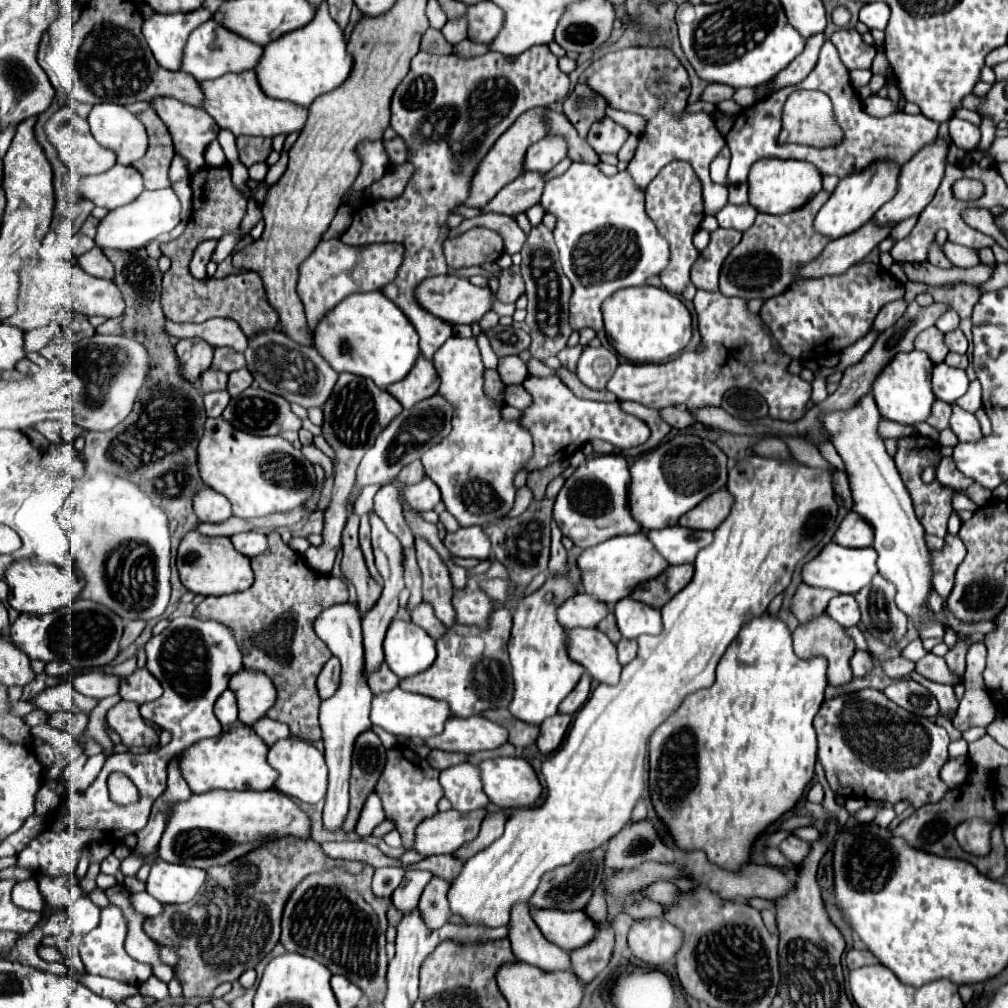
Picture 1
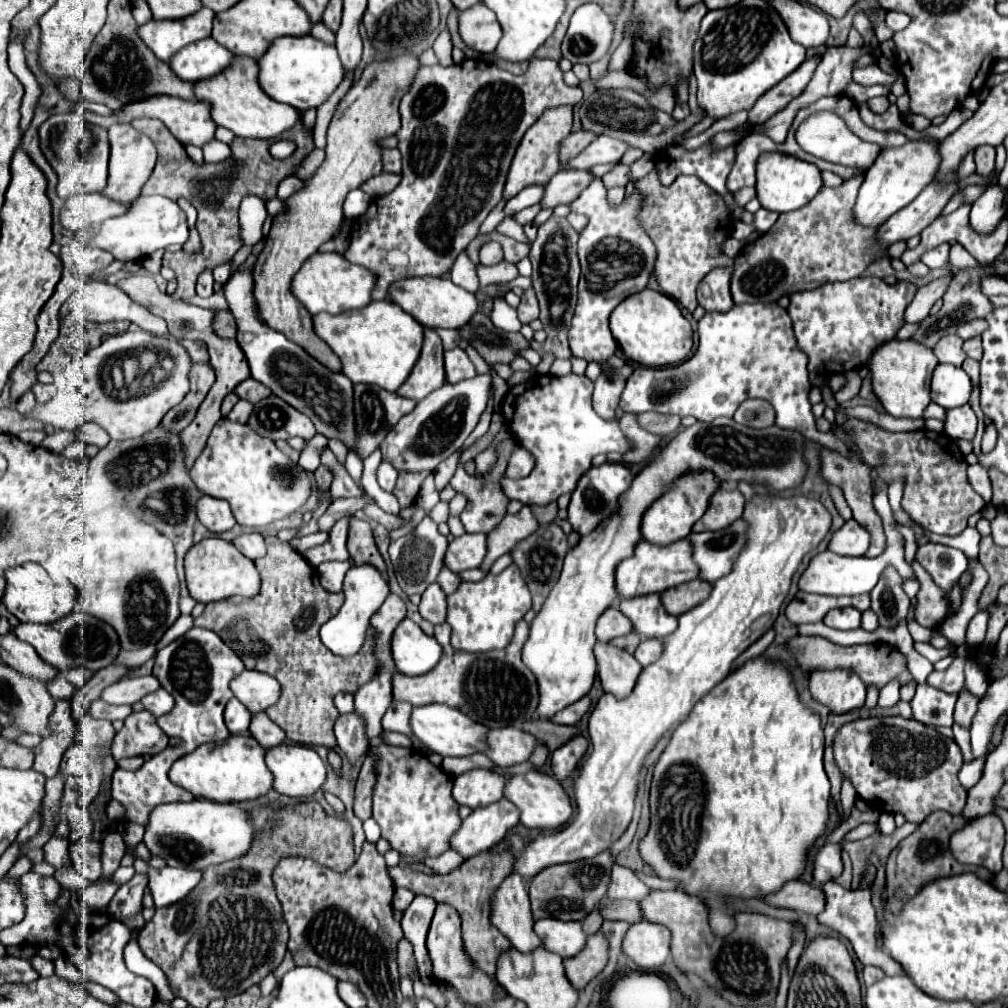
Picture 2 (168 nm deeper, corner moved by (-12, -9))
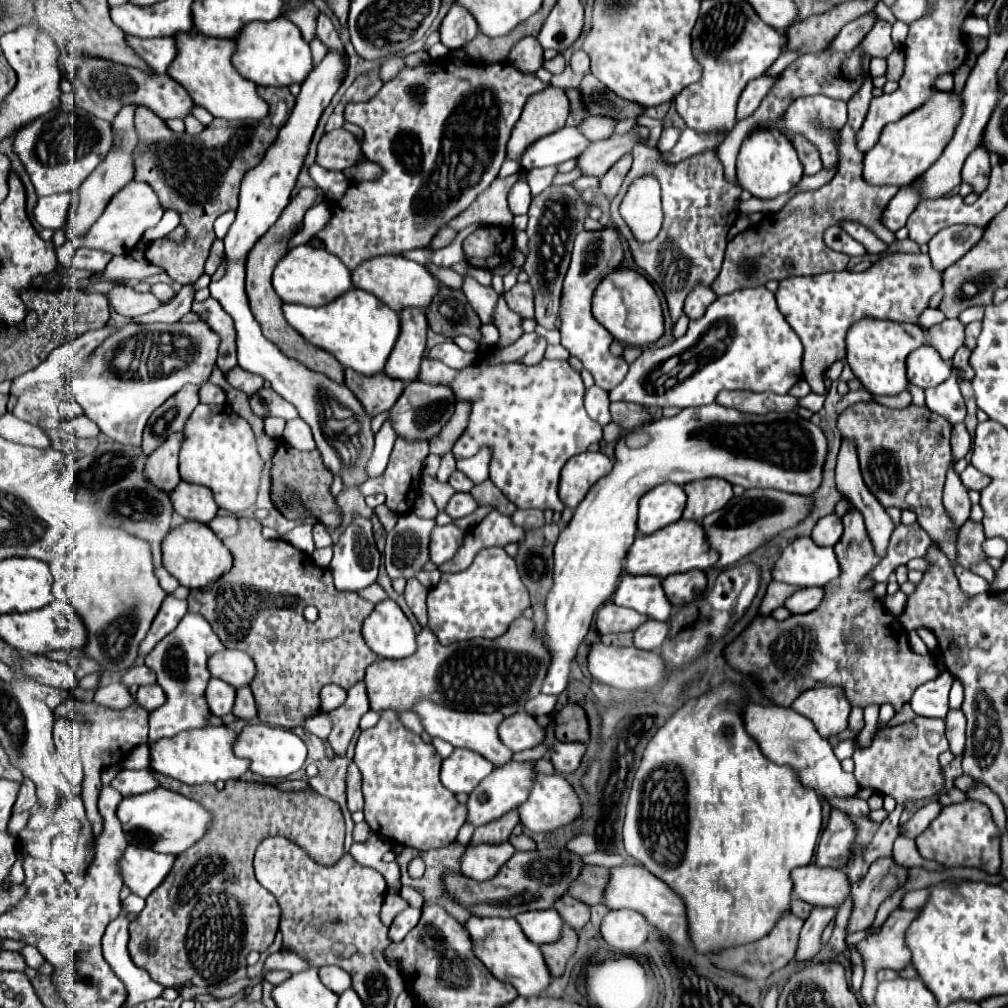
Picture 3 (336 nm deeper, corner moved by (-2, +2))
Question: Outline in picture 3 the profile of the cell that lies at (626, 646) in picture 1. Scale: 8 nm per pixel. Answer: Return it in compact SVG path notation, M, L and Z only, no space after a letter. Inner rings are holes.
M650 619L648 623L640 625L636 631L634 631L634 645L638 649L648 649L648 651L654 651L662 645L662 641L666 639L668 635L668 623L664 621L656 621L656 619Z

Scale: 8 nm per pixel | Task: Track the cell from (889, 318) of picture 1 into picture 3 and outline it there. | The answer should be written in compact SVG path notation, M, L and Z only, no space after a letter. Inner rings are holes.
M952 225L938 231L928 243L932 265L940 271L948 269L982 239L984 231L986 227L976 225Z

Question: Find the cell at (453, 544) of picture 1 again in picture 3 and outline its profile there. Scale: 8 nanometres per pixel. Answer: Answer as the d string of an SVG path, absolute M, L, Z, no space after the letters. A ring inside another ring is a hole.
M444 525L444 527L434 527L430 533L430 561L434 565L442 565L448 559L452 559L452 555L458 551L460 543L464 541L464 531L458 529L456 525Z

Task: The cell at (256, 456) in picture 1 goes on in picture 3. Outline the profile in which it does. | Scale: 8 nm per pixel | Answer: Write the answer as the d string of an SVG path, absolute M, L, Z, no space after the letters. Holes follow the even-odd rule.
M200 403L184 425L184 441L180 445L180 477L188 483L206 485L218 507L238 513L254 507L262 459L256 449L254 433L246 419L236 415L228 403Z

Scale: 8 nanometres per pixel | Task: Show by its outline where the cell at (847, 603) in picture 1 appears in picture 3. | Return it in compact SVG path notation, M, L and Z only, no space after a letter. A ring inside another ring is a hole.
M808 587L808 589L802 589L802 591L794 591L784 601L784 607L790 613L808 613L808 611L818 607L822 597L824 597L824 589L822 587Z

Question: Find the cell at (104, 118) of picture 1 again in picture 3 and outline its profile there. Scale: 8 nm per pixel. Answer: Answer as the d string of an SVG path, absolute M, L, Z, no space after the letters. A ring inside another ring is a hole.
M126 105L114 119L112 129L114 133L118 133L120 137L114 139L114 145L108 153L108 157L100 163L100 167L96 167L96 171L82 183L80 187L80 203L78 209L74 211L74 217L68 219L66 223L66 239L74 241L78 237L84 237L90 227L94 225L94 221L102 215L104 207L108 205L110 197L120 191L126 183L130 183L134 179L134 167L132 167L132 153L136 147L136 131L134 131L134 113L136 113L136 105Z

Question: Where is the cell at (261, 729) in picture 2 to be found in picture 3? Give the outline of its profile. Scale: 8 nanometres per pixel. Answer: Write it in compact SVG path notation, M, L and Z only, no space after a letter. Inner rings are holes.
M248 685L236 689L236 703L234 703L232 713L236 717L240 717L240 719L252 719L252 717L256 717L256 703L254 703L254 697L252 697Z

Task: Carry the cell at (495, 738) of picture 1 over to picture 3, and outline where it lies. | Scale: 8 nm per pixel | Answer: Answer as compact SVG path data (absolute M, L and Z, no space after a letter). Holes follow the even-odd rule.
M526 711L514 713L508 719L504 719L498 733L504 745L510 747L512 751L524 751L524 749L538 747L546 737L546 729L538 725L538 721Z

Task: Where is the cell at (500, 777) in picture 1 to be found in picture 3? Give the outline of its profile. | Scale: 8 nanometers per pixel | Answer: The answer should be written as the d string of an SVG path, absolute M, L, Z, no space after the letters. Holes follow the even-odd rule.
M540 773L530 791L530 797L518 807L518 811L520 811L520 821L526 829L530 829L532 833L550 833L564 825L574 823L582 813L582 803L572 785L562 775Z

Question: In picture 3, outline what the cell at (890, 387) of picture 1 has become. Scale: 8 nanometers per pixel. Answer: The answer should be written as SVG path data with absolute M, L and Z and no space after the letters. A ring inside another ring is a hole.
M864 317L856 321L846 335L846 361L854 375L862 381L862 385L872 395L896 395L906 389L906 371L904 359L916 347L924 345L924 333L918 325L912 323L896 323L896 321L878 321L872 317Z

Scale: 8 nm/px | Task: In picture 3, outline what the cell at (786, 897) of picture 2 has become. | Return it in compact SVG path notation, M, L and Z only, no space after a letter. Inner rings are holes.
M806 865L792 871L794 895L810 905L838 907L850 893L848 875L840 869Z

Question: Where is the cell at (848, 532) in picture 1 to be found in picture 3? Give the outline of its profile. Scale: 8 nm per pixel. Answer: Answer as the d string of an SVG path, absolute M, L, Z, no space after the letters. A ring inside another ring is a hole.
M826 515L822 517L816 527L812 529L812 541L816 541L820 547L832 547L842 537L842 519L838 515Z

